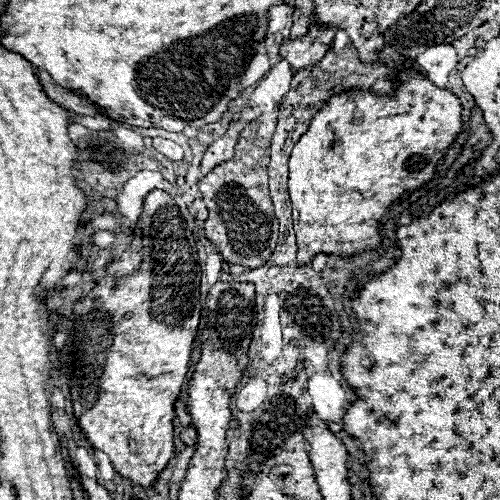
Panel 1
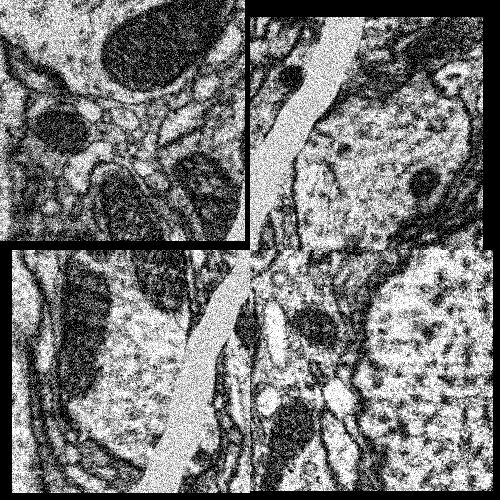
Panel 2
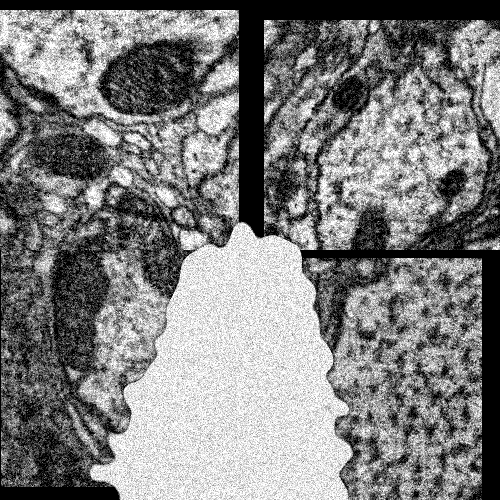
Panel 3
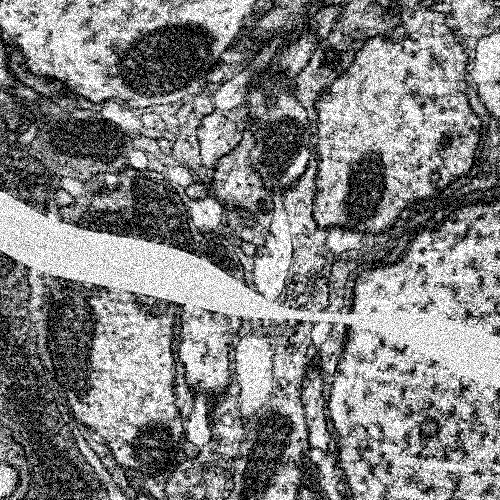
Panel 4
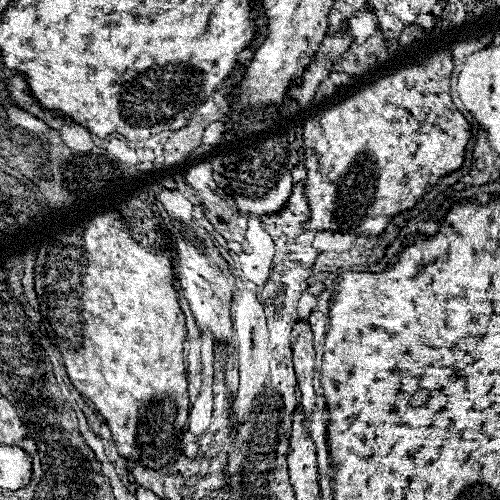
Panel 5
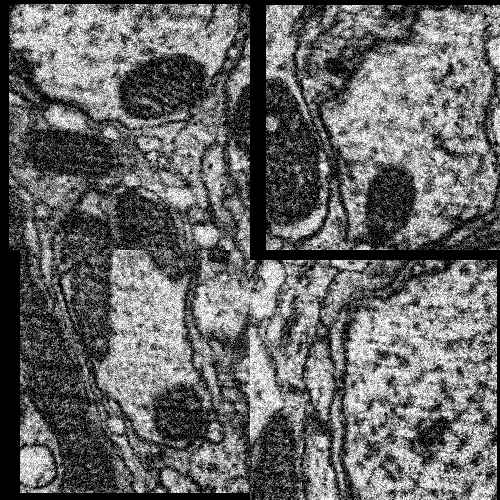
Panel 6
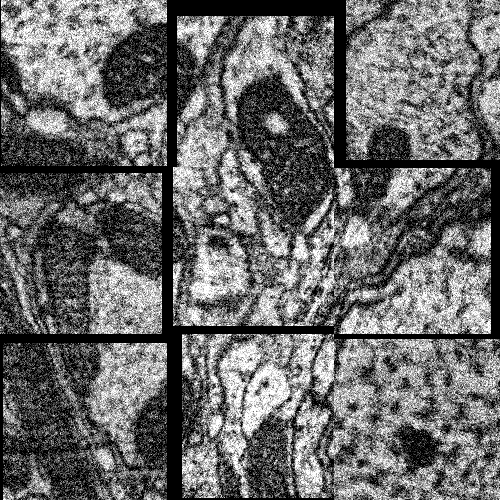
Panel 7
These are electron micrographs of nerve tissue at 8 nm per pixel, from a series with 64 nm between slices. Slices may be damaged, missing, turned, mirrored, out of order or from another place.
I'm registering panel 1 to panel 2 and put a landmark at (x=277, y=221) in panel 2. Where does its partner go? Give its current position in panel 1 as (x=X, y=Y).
(x=277, y=207)

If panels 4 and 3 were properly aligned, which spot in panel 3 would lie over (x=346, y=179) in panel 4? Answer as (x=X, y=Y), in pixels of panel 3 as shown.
(x=350, y=223)

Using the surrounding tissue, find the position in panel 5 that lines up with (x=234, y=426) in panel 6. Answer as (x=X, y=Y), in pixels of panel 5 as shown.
(x=205, y=436)

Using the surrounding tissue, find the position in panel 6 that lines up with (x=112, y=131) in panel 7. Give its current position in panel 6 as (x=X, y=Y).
(x=126, y=133)

